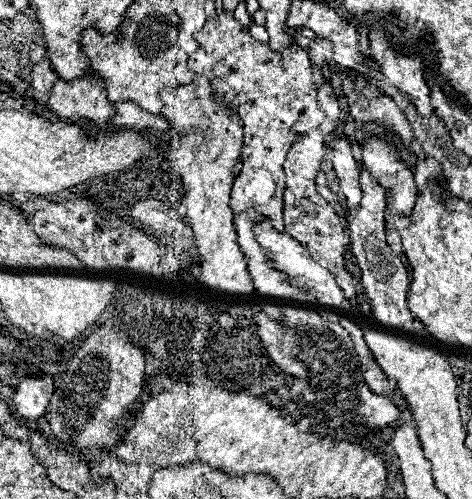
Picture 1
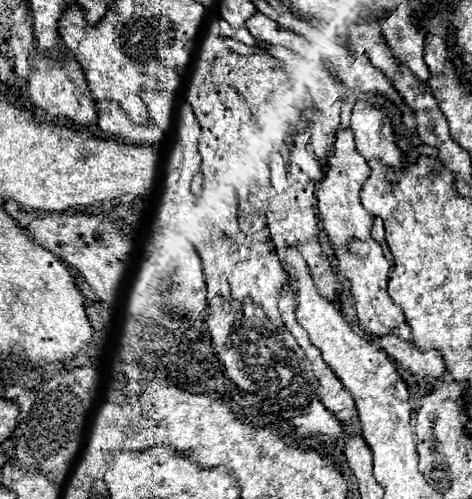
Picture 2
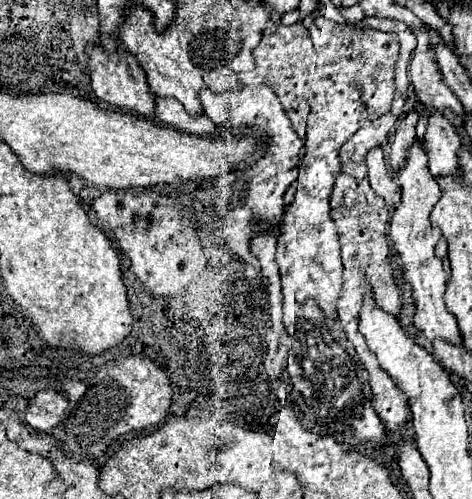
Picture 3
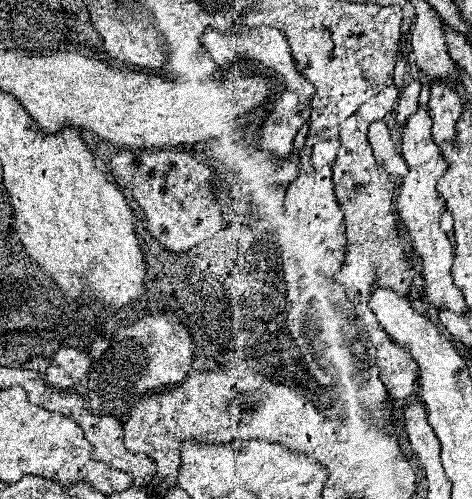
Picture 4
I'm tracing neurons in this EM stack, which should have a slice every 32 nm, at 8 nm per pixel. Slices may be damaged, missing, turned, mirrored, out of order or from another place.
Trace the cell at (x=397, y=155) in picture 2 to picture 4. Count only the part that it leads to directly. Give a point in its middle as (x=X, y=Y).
(x=445, y=105)

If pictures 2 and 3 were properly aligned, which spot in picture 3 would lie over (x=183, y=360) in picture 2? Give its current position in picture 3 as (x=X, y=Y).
(x=242, y=401)

